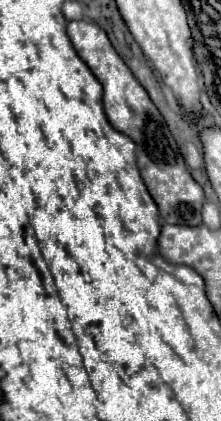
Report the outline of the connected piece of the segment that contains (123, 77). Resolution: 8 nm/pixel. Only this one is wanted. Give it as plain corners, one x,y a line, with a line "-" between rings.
70,20
68,22
68,38
74,44
78,56
88,64
92,74
100,80
104,86
104,112
110,120
110,124
130,136
136,144
136,160
142,174
144,184
148,186
150,196
154,198
160,218
166,224
186,224
186,226
198,226
202,224
202,202
204,202
204,190
202,186
190,176
184,158
176,146
176,140
172,138
162,114
158,112
156,104
150,100
144,86
134,78
126,62
118,56
114,46
110,44
106,32
86,20

